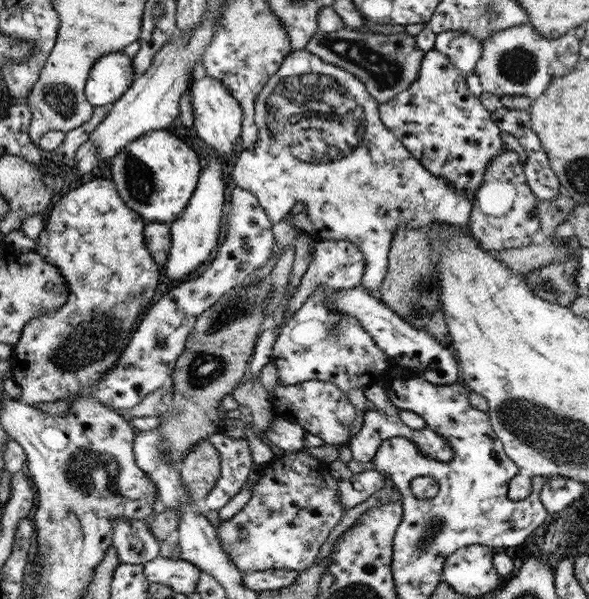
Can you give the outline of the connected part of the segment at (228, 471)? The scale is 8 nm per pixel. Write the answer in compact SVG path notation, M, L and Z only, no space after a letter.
M220 431L209 434L207 440L215 444L222 457L222 476L205 502L209 511L219 511L244 488L253 460L246 438L237 440Z

